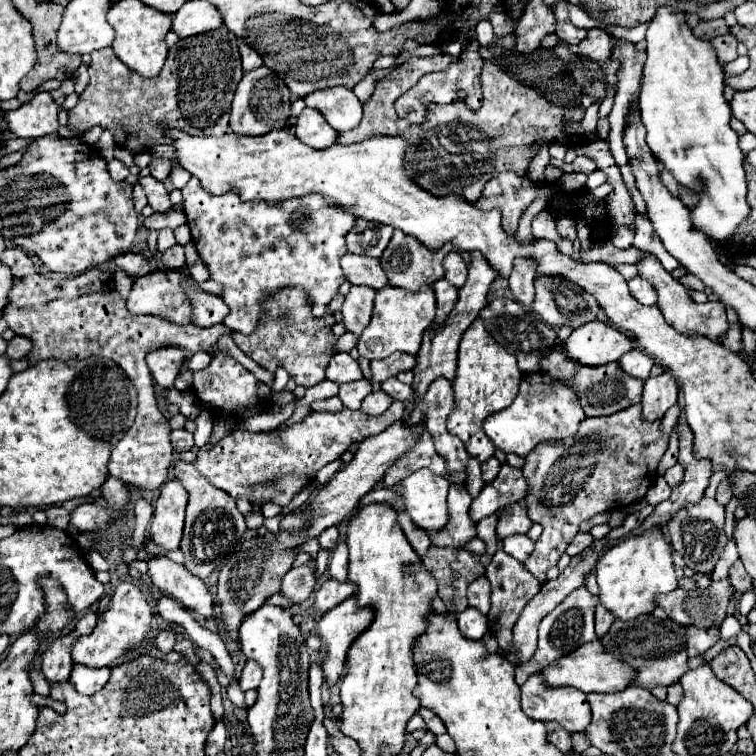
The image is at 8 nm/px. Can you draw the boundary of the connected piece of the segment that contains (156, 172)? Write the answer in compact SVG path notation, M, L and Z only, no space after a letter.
M163 157L153 159L153 161L149 163L149 169L151 169L151 175L153 175L157 181L165 183L165 179L167 179L169 173L171 173L171 161L169 161L169 159L163 159Z

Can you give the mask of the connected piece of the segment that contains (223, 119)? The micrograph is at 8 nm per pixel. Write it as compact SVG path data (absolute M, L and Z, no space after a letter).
M225 27L179 39L169 49L165 67L155 79L137 77L107 47L91 55L91 81L81 93L79 103L69 111L69 125L79 131L101 125L113 131L119 147L135 153L163 143L161 127L175 127L189 135L225 135L229 131L231 99L241 75L237 37Z

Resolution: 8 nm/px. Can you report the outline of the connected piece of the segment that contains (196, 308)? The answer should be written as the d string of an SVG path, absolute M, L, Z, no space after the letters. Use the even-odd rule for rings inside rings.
M185 269L181 271L181 287L191 301L193 325L211 327L211 325L223 323L223 319L229 315L229 307L225 305L225 301L221 301L221 297L215 297L207 291L199 289L197 285L193 285L191 275ZM213 301L217 301L217 303L213 303Z

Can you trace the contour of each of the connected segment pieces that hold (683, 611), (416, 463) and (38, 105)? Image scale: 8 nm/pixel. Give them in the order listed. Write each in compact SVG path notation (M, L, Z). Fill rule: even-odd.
M729 539L729 543L725 545L723 549L723 555L719 557L715 569L713 569L713 575L711 575L711 587L709 589L695 589L695 591L685 591L681 587L677 587L675 591L671 593L665 593L665 595L657 595L655 603L657 607L665 609L665 613L669 615L669 619L681 623L681 625L695 625L695 627L713 627L715 623L721 623L725 613L727 613L727 603L731 599L731 595L735 593L733 587L729 585L729 577L727 577L727 571L729 571L729 565L733 565L733 561L739 559L739 553L737 553L737 545L735 545L735 539Z
M423 431L423 437L419 437L413 451L405 453L403 457L399 457L393 463L393 467L385 475L385 485L395 485L399 479L405 479L409 473L413 473L413 471L417 471L421 467L427 467L427 469L435 471L435 475L441 475L441 477L445 477L449 481L447 461L445 461L445 457L441 459L441 455L435 453L433 439L431 439L431 435L427 431Z
M39 93L23 103L17 111L7 113L7 127L15 137L37 139L43 135L57 135L59 107L49 93Z

